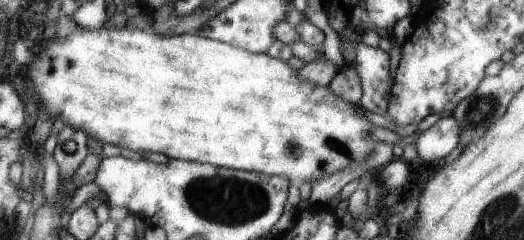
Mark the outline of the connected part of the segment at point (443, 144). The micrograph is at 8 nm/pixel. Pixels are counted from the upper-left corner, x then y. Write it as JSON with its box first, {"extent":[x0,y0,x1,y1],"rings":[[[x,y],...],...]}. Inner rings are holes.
{"extent":[416,116,459,159],"rings":[[[452,116],[440,118],[416,139],[421,159],[442,159],[459,144],[459,125]]]}

